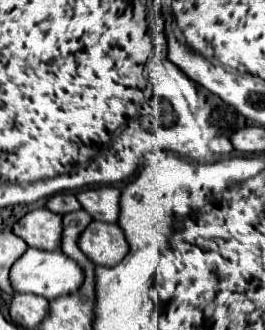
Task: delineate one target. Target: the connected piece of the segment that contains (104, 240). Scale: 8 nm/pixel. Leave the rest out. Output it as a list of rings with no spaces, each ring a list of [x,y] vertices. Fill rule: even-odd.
[[[93,220],[81,234],[81,252],[97,266],[115,266],[125,258],[129,246],[117,224]]]

